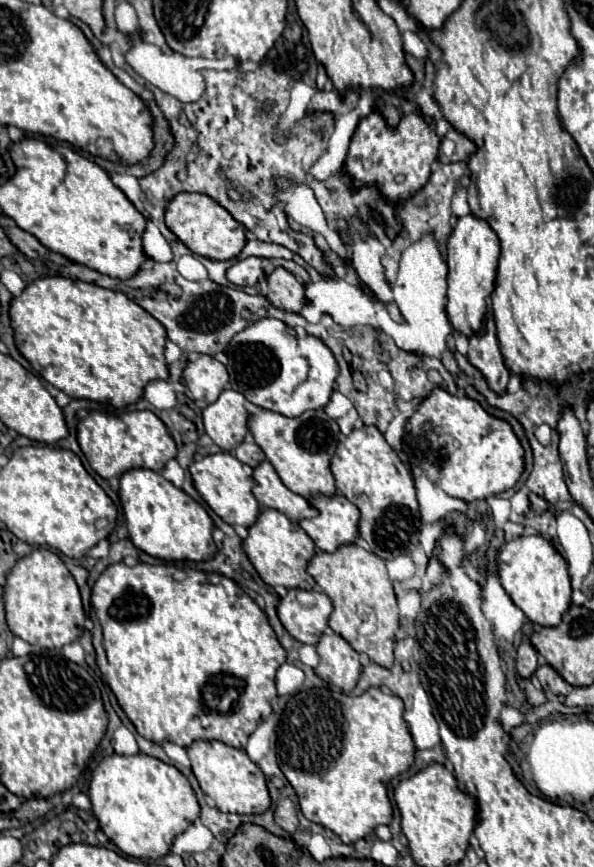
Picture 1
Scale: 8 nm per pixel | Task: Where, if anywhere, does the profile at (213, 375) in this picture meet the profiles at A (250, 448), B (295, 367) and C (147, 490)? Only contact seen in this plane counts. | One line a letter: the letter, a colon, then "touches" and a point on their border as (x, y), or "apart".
A: apart
B: touches (228, 373)
C: apart

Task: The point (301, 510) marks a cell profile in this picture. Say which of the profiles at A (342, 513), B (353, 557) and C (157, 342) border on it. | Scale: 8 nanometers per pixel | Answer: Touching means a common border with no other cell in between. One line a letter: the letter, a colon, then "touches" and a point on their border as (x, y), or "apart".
A: touches (312, 516)
B: apart
C: apart

